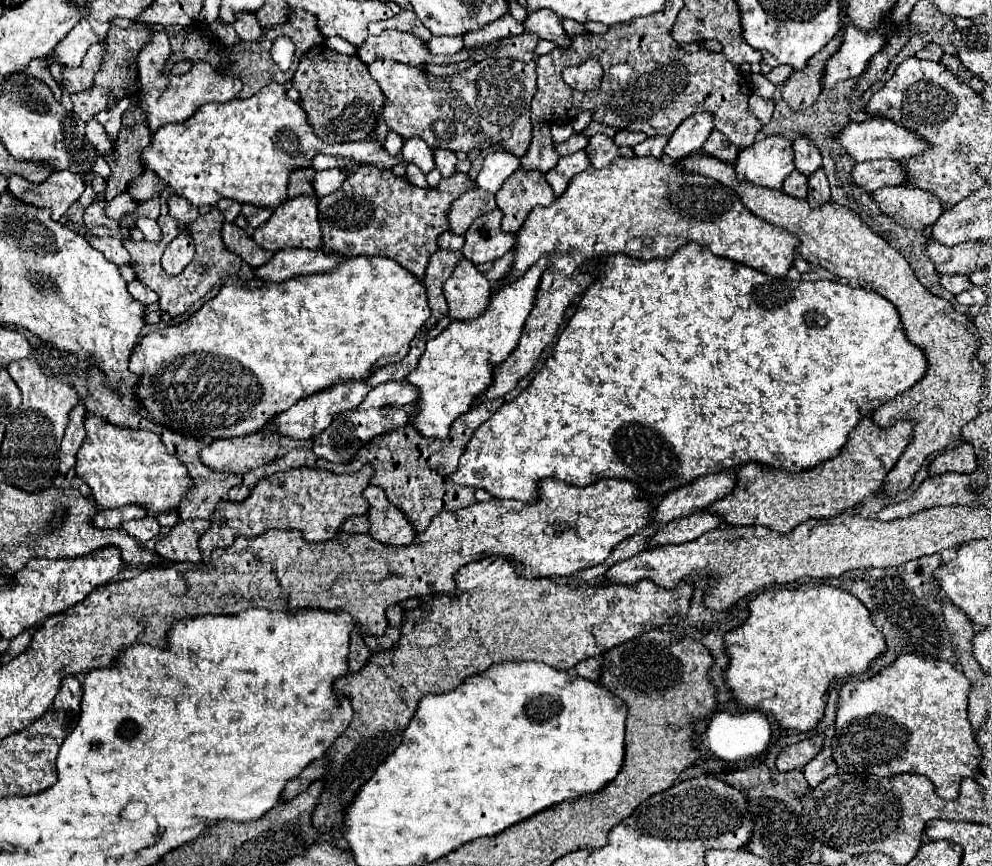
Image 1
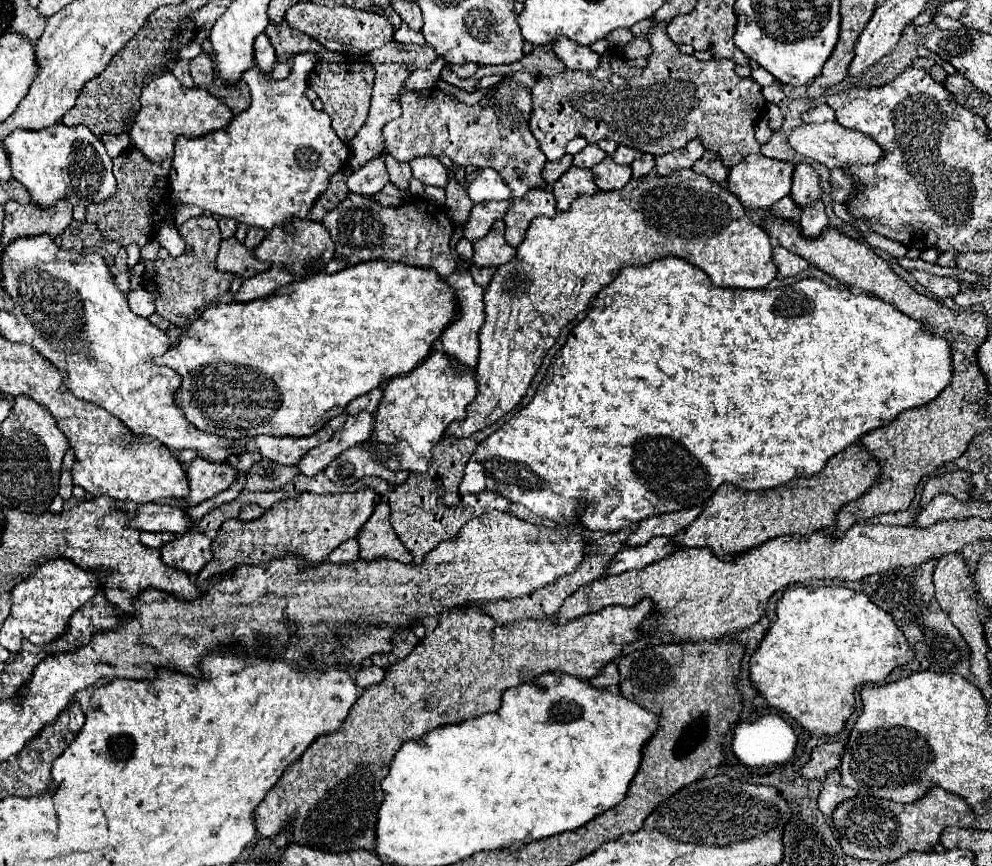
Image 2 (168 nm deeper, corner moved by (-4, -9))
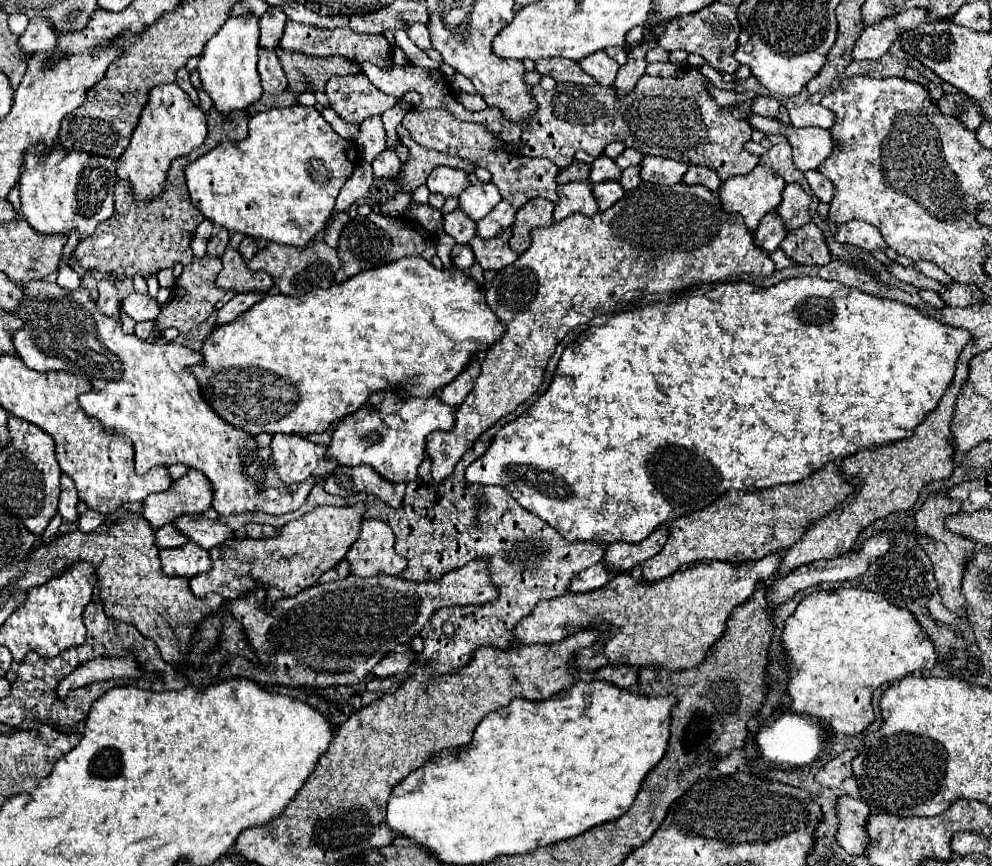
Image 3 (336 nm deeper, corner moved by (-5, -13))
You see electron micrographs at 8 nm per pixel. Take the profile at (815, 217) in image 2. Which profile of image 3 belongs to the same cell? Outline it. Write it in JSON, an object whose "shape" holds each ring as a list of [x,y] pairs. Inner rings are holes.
{"shape":[[[809,222],[809,224],[789,232],[787,238],[783,240],[781,248],[797,264],[823,266],[831,260],[831,252],[825,242],[823,230],[815,222]]]}

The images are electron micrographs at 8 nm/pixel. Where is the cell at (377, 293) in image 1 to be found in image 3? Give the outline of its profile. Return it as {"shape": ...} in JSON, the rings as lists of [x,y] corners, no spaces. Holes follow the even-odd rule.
{"shape":[[[411,256],[411,258],[401,258],[401,260],[387,264],[387,266],[359,272],[341,284],[331,284],[327,290],[315,288],[303,296],[267,294],[261,302],[257,302],[247,312],[237,316],[237,320],[233,320],[229,324],[215,326],[209,332],[209,336],[201,342],[201,354],[203,354],[205,362],[203,362],[203,366],[201,364],[195,366],[193,374],[199,380],[199,388],[201,388],[205,402],[217,412],[217,416],[223,418],[225,422],[233,424],[235,428],[245,430],[249,436],[257,436],[261,432],[267,432],[267,434],[279,434],[279,432],[315,434],[315,432],[325,432],[331,422],[359,410],[363,404],[367,404],[369,394],[373,394],[379,388],[395,386],[395,388],[401,388],[401,392],[405,396],[423,396],[423,398],[435,394],[439,388],[443,388],[447,382],[451,382],[467,366],[467,362],[473,354],[487,350],[495,340],[501,338],[501,334],[503,334],[503,324],[495,318],[491,308],[485,306],[483,290],[463,270],[445,270],[445,268],[437,270],[425,258]]]}

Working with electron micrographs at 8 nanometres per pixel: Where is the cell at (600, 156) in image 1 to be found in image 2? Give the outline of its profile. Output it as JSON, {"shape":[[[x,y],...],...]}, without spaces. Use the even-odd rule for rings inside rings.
{"shape":[[[610,156],[604,158],[598,166],[594,166],[592,174],[594,174],[594,182],[596,182],[598,190],[604,190],[604,192],[624,188],[632,178],[630,166],[616,164]]]}

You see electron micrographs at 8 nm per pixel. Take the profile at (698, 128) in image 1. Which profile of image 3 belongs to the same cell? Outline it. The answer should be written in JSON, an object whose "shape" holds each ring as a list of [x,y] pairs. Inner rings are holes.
{"shape":[[[645,156],[641,162],[641,176],[647,182],[653,184],[677,184],[685,176],[689,162],[679,162],[671,158],[659,158],[659,156]]]}

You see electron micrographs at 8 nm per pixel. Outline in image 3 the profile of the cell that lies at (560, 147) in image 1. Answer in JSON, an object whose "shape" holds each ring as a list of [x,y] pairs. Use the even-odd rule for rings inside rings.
{"shape":[[[599,156],[593,160],[591,164],[591,172],[589,172],[589,180],[595,184],[595,182],[603,182],[607,178],[619,178],[621,174],[621,168],[607,156]]]}

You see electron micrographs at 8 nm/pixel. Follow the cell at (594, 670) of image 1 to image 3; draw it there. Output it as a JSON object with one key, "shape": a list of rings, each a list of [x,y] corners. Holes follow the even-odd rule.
{"shape":[[[607,666],[595,670],[597,680],[607,680],[623,690],[631,690],[637,684],[637,668],[631,666]]]}

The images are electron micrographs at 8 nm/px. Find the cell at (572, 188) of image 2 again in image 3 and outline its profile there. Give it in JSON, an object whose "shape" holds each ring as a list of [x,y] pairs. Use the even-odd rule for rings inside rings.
{"shape":[[[569,182],[559,186],[559,202],[555,206],[555,220],[563,220],[575,212],[583,212],[587,216],[593,216],[597,208],[597,200],[593,196],[593,184],[591,182]]]}

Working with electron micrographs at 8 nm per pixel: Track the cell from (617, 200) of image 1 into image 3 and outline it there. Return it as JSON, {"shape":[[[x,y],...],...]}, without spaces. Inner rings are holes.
{"shape":[[[641,182],[639,188],[625,192],[623,198],[617,200],[611,208],[597,212],[591,218],[577,212],[547,228],[531,230],[529,250],[525,250],[517,258],[517,262],[499,270],[491,286],[485,290],[485,302],[493,310],[497,320],[501,320],[505,332],[501,340],[493,342],[487,348],[485,360],[481,362],[481,374],[465,402],[457,408],[455,428],[451,430],[451,434],[459,440],[457,444],[465,446],[433,446],[433,432],[431,442],[427,442],[427,454],[433,460],[431,474],[435,484],[453,474],[453,468],[459,458],[491,424],[511,414],[519,404],[523,404],[537,392],[543,382],[547,362],[555,352],[555,346],[575,326],[585,324],[601,314],[609,316],[615,312],[617,304],[633,302],[637,296],[679,292],[687,286],[695,286],[701,282],[729,282],[745,274],[755,278],[767,278],[773,274],[773,270],[773,260],[763,248],[755,244],[753,234],[743,222],[743,216],[739,212],[727,214],[719,196],[703,184],[679,182],[673,186],[665,186]]]}

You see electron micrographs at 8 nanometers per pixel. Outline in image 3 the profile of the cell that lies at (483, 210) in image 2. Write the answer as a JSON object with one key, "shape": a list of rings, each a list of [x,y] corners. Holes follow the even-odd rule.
{"shape":[[[501,200],[485,218],[481,218],[477,222],[477,236],[479,238],[491,238],[491,236],[499,234],[501,230],[509,228],[513,224],[515,212],[517,210],[507,200]]]}

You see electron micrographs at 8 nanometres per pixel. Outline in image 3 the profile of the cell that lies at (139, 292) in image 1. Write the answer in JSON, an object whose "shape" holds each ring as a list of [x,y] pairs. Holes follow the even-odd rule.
{"shape":[[[133,292],[123,300],[123,310],[135,320],[135,322],[145,322],[145,320],[155,320],[159,314],[159,304],[149,296],[149,294],[137,294]]]}

